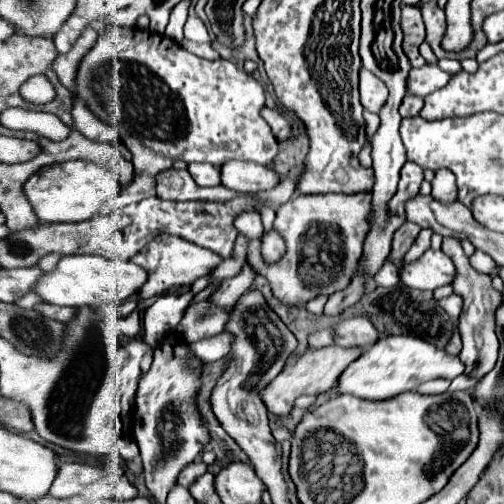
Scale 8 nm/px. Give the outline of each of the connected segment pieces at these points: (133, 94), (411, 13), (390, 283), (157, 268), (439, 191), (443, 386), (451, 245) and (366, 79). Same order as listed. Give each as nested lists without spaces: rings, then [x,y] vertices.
[[[110,25],[82,57],[74,95],[104,123],[114,125],[132,153],[134,179],[122,189],[116,207],[156,197],[154,177],[174,159],[204,161],[220,167],[230,159],[266,165],[278,153],[268,123],[260,117],[264,89],[226,59],[208,61],[184,51],[166,35],[138,27]]]
[[[414,5],[402,7],[402,31],[404,31],[404,53],[408,55],[412,67],[426,65],[424,57],[418,53],[418,45],[424,41],[424,21],[422,13]]]
[[[386,262],[374,278],[378,286],[392,289],[392,287],[396,287],[400,282],[399,274],[399,267]]]
[[[166,233],[152,239],[148,245],[148,253],[144,249],[132,261],[140,267],[146,267],[146,271],[148,271],[148,281],[140,289],[140,299],[160,295],[172,287],[188,287],[192,281],[212,273],[222,263],[222,259],[218,255],[214,255],[212,251],[206,251],[202,247],[194,247],[194,243],[186,243],[186,241],[182,241],[174,235],[166,235]]]
[[[438,171],[432,179],[432,195],[434,199],[442,199],[442,203],[454,203],[458,197],[456,181],[450,171]]]
[[[434,379],[434,381],[428,381],[424,385],[420,385],[416,391],[420,395],[438,395],[438,393],[444,393],[448,389],[448,381],[446,379]]]
[[[444,237],[442,239],[442,251],[454,259],[454,265],[456,265],[458,273],[456,273],[456,279],[454,279],[452,287],[454,287],[454,293],[460,295],[462,301],[464,301],[462,315],[458,319],[458,331],[460,331],[460,337],[462,337],[462,351],[460,351],[458,357],[466,367],[464,375],[474,377],[476,381],[480,381],[486,373],[492,371],[492,367],[496,363],[496,357],[498,357],[498,339],[496,339],[496,333],[494,333],[494,311],[500,305],[502,295],[492,287],[490,275],[482,275],[470,265],[466,253],[460,247],[460,239]]]
[[[360,71],[360,101],[366,111],[378,113],[388,99],[388,87],[370,71]]]

